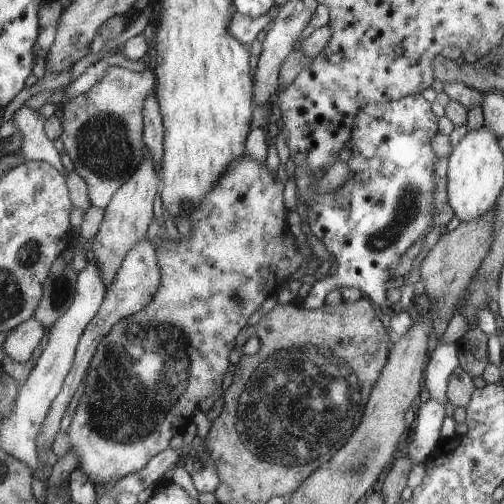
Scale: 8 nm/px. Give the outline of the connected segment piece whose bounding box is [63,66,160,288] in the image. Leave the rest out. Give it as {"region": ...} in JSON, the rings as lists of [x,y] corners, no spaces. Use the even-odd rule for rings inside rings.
{"region":[[[112,66],[106,76],[88,92],[84,92],[64,106],[65,116],[63,122],[65,133],[63,142],[66,150],[74,160],[75,168],[86,178],[89,184],[92,204],[98,208],[106,209],[105,217],[99,232],[93,240],[92,256],[102,266],[104,280],[109,288],[114,286],[120,268],[124,266],[124,258],[128,250],[136,246],[146,236],[146,228],[152,220],[152,202],[158,194],[160,176],[154,158],[145,150],[142,140],[144,132],[144,100],[148,94],[155,94],[157,85],[156,76],[151,69],[142,72],[132,71],[119,66]]]}

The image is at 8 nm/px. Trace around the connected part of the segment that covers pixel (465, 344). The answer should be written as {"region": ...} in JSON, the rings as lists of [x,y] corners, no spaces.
{"region":[[[476,328],[460,340],[458,353],[459,365],[468,376],[476,378],[484,374],[484,369],[490,364],[488,360],[488,335]]]}

